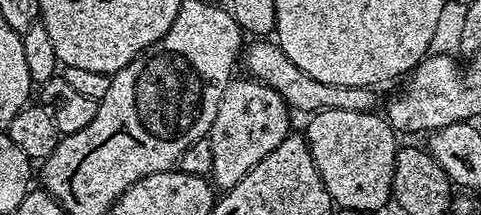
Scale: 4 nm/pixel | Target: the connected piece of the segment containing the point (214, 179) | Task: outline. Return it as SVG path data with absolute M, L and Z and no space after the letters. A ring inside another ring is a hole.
M247 75L239 77L229 81L222 103L218 103L218 115L212 130L206 138L210 151L214 151L210 180L220 191L233 189L251 169L258 167L258 163L262 163L262 159L266 159L266 155L270 155L270 151L290 135L291 129L288 128L292 125L293 114L278 91Z

